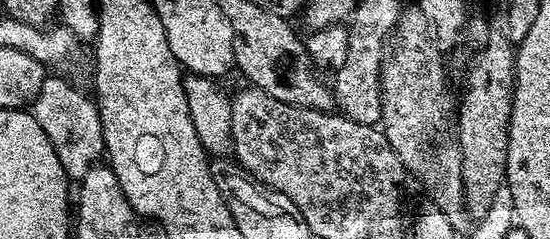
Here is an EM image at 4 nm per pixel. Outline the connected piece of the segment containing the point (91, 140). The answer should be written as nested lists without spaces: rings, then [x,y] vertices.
[[[52,74],[47,77],[32,105],[32,115],[36,122],[40,122],[44,134],[48,134],[48,142],[52,142],[56,158],[60,158],[60,166],[64,166],[67,177],[74,182],[81,182],[84,174],[101,161],[98,159],[103,159],[106,147],[98,105],[87,96],[68,81]]]

